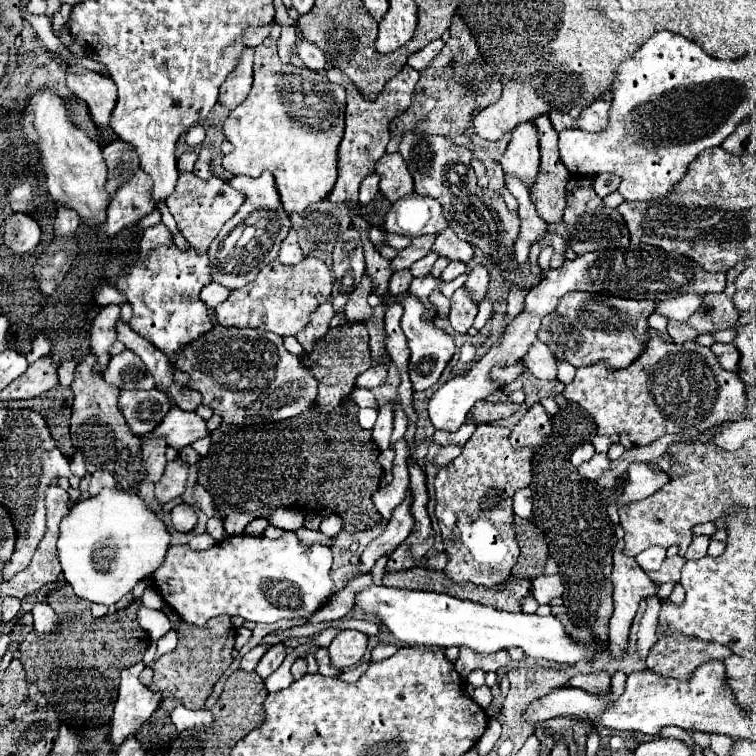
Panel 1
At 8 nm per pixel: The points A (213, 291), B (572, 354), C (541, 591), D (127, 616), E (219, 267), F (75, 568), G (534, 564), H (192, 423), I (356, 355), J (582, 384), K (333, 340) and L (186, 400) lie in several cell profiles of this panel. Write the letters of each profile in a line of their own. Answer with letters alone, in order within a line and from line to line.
A
B
C
D
E
F
G
H
I K
J
L

